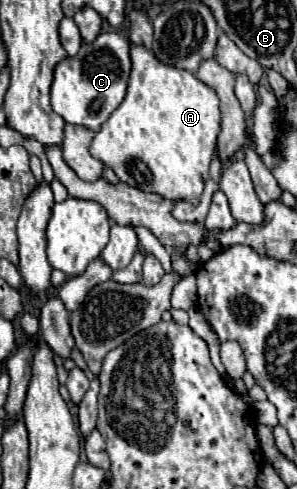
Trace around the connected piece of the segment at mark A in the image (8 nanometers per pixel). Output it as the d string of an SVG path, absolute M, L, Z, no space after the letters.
M131 44L129 56L131 56L131 74L125 100L109 116L109 120L101 124L101 130L95 134L89 148L91 156L109 166L121 182L133 188L155 192L169 200L185 198L195 204L203 192L205 180L209 178L209 164L217 144L219 120L221 120L219 98L213 92L213 88L197 80L189 70L161 64L161 60L157 60L153 52L143 44Z

